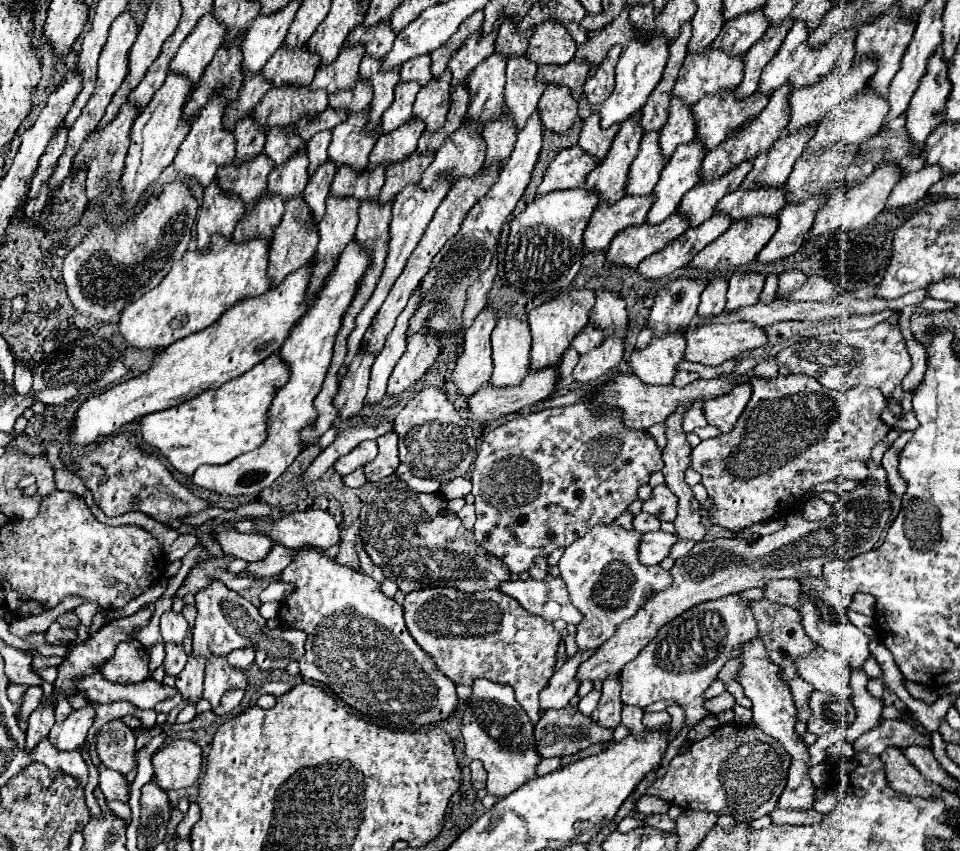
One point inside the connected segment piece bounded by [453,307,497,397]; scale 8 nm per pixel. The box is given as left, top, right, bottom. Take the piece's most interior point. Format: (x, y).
(473, 369)

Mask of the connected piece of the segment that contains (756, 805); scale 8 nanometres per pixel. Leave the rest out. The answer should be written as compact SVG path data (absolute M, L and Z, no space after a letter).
M739 723L721 725L709 737L693 743L687 755L673 757L667 773L647 789L647 795L659 797L669 805L679 805L681 809L713 811L717 815L731 815L737 823L751 823L757 817L769 815L777 807L779 795L783 793L787 783L789 765L791 757L783 749L783 745L777 739L765 735L761 729Z

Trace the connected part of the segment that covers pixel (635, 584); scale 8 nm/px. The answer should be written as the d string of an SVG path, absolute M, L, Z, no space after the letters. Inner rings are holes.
M617 523L597 525L583 539L577 539L565 549L559 561L561 577L569 587L571 603L583 613L575 635L579 651L595 649L605 643L615 633L615 627L629 619L651 593L667 587L669 571L661 569L661 565L647 567L639 561L637 547L642 536Z

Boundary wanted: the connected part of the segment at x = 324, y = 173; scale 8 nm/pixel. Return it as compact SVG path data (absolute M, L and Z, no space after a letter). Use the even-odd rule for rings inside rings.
M327 159L325 165L319 165L317 173L313 173L307 181L303 197L311 209L311 217L315 219L315 223L319 223L321 217L325 215L325 199L329 195L329 185L335 177L335 171L337 171L337 167L333 165L333 161Z

